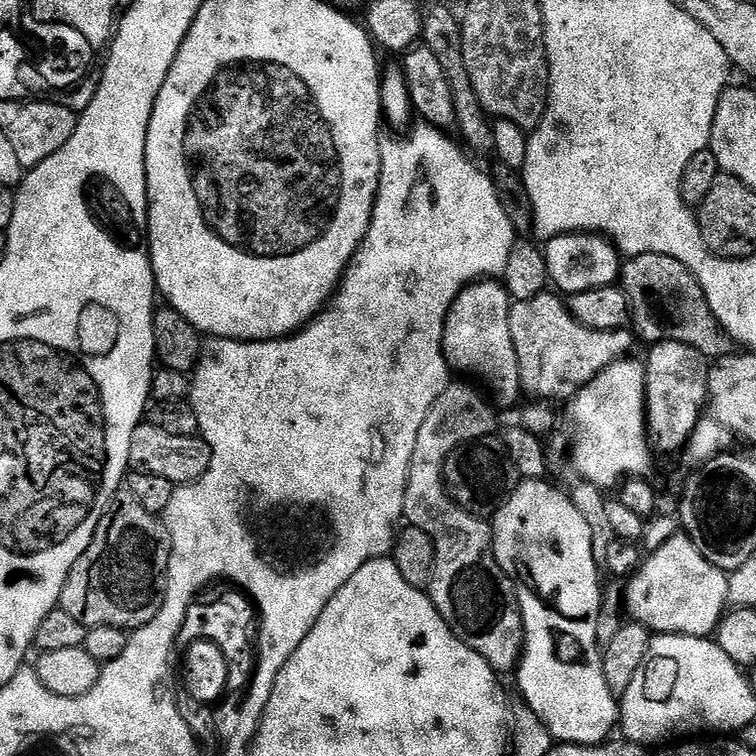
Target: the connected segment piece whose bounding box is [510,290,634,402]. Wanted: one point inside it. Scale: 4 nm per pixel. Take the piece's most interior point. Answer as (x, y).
(557, 356)

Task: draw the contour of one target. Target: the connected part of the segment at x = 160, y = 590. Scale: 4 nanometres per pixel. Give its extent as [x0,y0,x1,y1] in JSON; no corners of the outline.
[59,490,172,630]

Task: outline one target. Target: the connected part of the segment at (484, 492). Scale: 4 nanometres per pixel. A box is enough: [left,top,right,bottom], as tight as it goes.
[444,435,518,518]

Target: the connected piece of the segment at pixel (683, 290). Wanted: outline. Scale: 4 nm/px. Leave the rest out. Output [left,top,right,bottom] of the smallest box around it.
[618,254,734,362]

